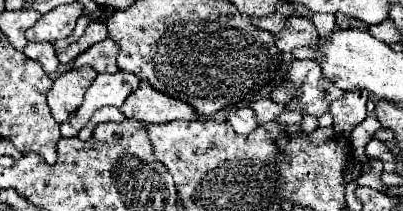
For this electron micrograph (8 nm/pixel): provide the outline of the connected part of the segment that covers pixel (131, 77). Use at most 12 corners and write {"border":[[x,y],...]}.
{"border":[[132,72],[98,74],[76,118],[60,124],[78,136],[102,106],[120,108],[140,86]]}

